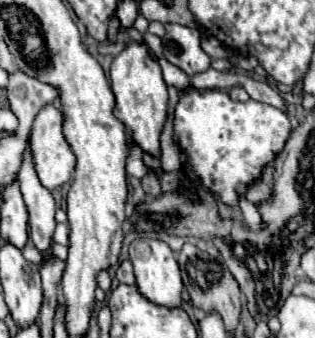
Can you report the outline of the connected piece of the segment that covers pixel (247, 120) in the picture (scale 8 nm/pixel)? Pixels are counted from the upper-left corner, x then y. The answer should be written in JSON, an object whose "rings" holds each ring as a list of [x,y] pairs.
{"rings":[[[189,89],[187,93],[179,93],[179,105],[175,109],[175,141],[191,157],[191,165],[193,165],[191,175],[199,179],[199,185],[219,195],[227,205],[237,203],[239,183],[253,183],[255,179],[259,179],[263,167],[271,159],[275,159],[275,155],[283,149],[289,133],[291,133],[291,125],[287,115],[273,105],[253,99],[249,99],[247,103],[231,101],[227,93],[217,89],[207,89],[207,91]]]}

